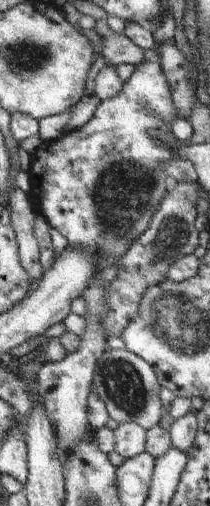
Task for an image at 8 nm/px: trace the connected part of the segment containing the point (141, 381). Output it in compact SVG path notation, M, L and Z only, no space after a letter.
M110 348L102 353L93 373L94 390L105 402L112 420L138 423L145 431L159 424L164 410L159 395L162 386L152 366L143 358L128 349Z

